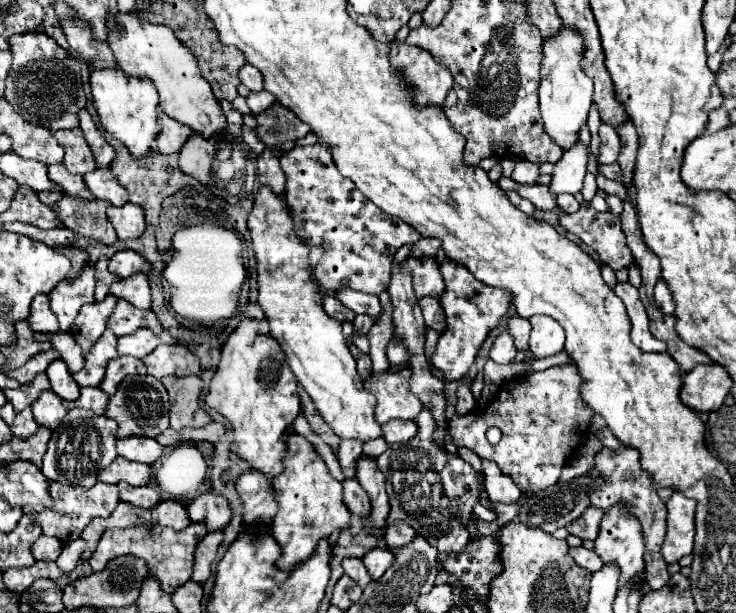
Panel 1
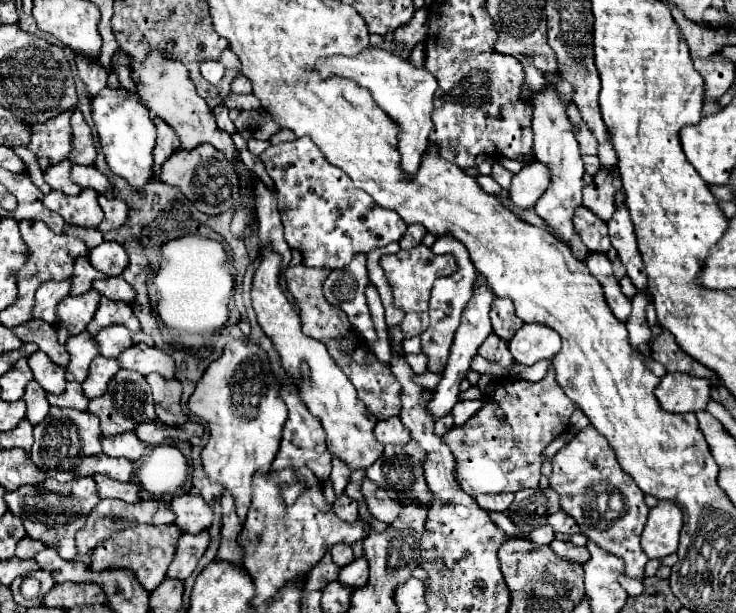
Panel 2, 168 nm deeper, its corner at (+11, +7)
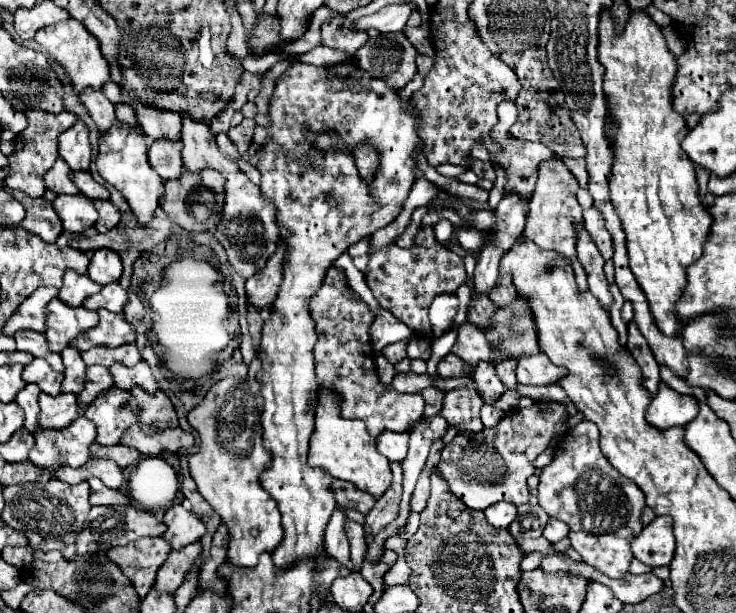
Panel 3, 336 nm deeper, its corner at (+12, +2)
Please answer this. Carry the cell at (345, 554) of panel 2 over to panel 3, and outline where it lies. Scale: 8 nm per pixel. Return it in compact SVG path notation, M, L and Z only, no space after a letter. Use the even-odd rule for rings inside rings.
M334 510L330 524L326 528L324 544L326 544L326 552L336 562L340 562L342 566L350 566L350 546L348 546L346 532L344 532L344 520L346 520L346 516L340 510Z

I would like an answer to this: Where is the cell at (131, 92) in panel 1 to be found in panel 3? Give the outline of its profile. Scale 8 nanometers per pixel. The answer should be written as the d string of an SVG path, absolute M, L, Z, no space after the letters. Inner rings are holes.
M120 122L120 126L116 126L116 130L108 130L108 134L100 134L96 168L98 168L98 174L106 182L110 182L116 190L120 190L120 194L128 200L136 220L142 226L148 226L154 218L154 210L160 204L164 180L152 170L152 166L148 162L148 146L146 146L144 132L138 126Z

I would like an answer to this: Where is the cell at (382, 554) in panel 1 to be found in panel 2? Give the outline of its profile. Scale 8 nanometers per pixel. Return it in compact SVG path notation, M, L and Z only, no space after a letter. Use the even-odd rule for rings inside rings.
M365 557L355 559L353 563L345 565L339 571L339 583L343 587L351 587L351 589L361 589L365 587L365 583L369 581L369 565L365 565Z

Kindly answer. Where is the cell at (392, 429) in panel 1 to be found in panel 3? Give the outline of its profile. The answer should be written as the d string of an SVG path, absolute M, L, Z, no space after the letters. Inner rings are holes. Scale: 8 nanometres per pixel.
M384 430L384 434L380 434L380 438L376 438L376 448L388 460L402 462L408 452L408 432L392 434L390 430Z

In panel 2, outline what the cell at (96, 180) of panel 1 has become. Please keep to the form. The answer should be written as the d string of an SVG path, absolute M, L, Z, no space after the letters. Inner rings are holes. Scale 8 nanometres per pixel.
M73 165L71 167L71 179L81 185L81 187L89 187L95 189L97 193L105 195L105 197L113 197L113 187L109 183L109 179L99 173L95 167L81 167L81 165Z

